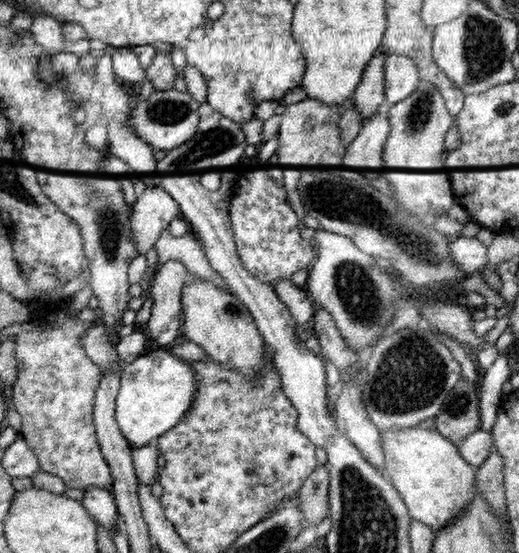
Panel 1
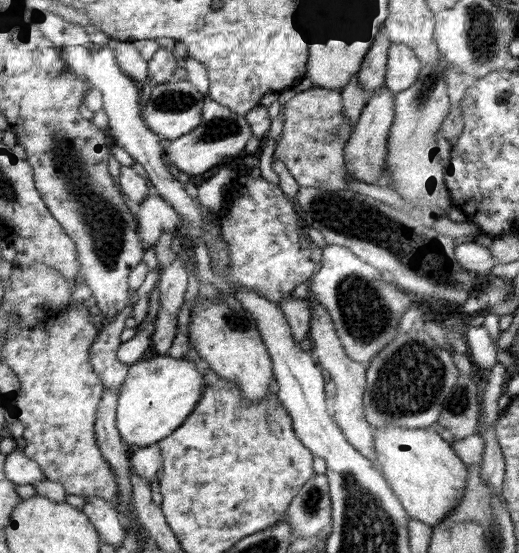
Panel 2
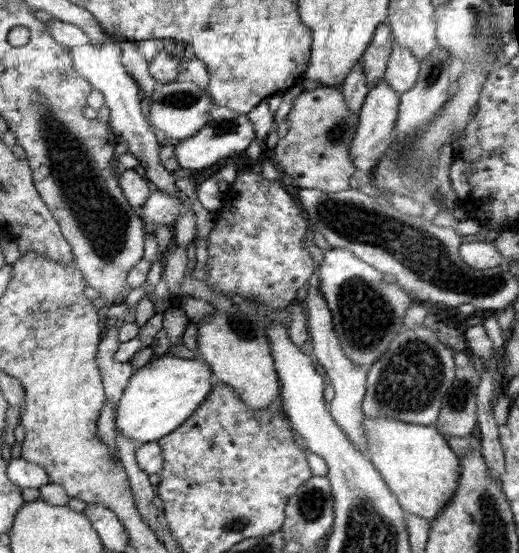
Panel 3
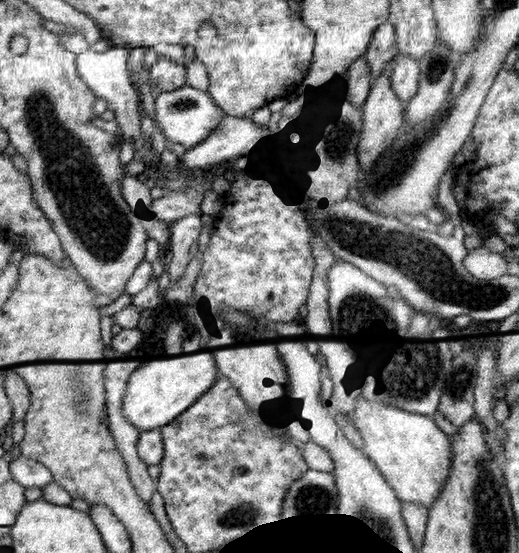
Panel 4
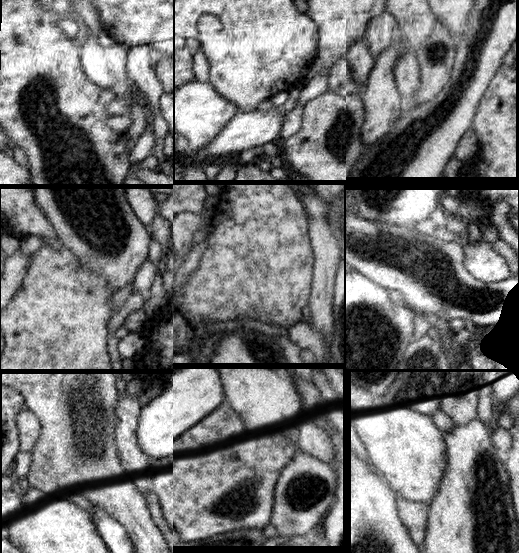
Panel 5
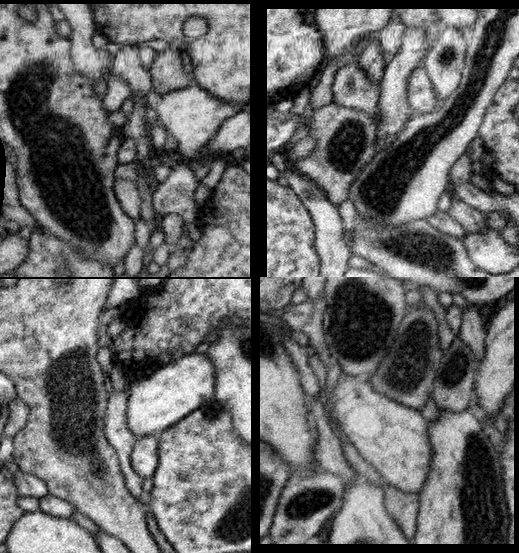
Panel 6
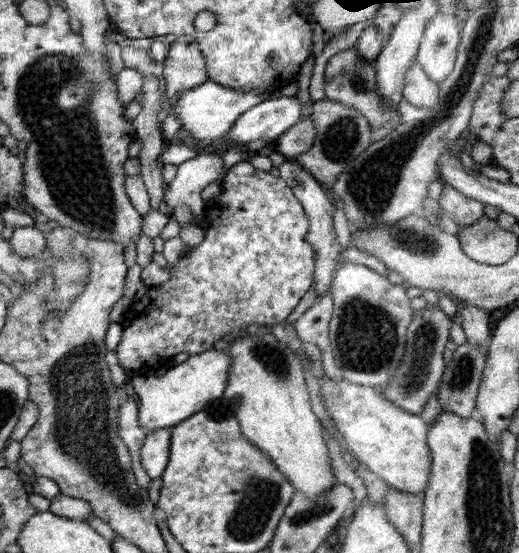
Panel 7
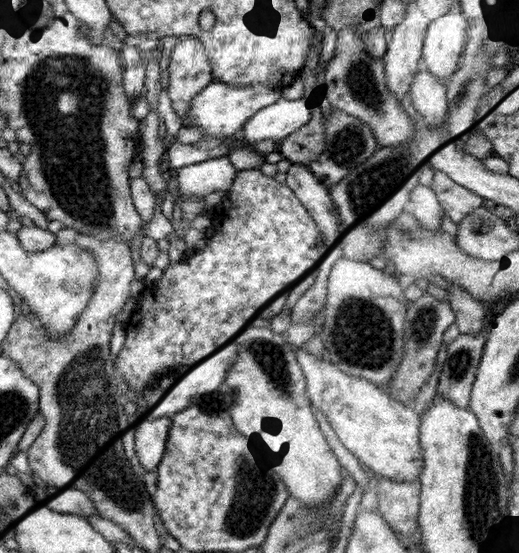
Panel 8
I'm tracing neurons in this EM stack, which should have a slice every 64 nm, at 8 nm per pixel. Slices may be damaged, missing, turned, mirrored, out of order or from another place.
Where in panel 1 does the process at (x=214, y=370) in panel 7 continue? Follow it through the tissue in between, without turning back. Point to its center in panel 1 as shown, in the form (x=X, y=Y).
(x=156, y=391)

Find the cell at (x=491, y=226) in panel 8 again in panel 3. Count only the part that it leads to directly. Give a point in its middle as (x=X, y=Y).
(x=482, y=256)

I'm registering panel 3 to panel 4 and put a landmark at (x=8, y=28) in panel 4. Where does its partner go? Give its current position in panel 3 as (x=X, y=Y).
(x=7, y=21)

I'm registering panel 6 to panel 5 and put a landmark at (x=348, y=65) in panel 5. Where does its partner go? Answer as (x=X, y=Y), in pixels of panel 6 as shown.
(x=357, y=77)

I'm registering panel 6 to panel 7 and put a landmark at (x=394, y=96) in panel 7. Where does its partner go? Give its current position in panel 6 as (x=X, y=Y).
(x=401, y=104)

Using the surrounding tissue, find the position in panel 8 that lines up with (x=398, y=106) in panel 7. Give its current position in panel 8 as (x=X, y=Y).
(x=402, y=112)

